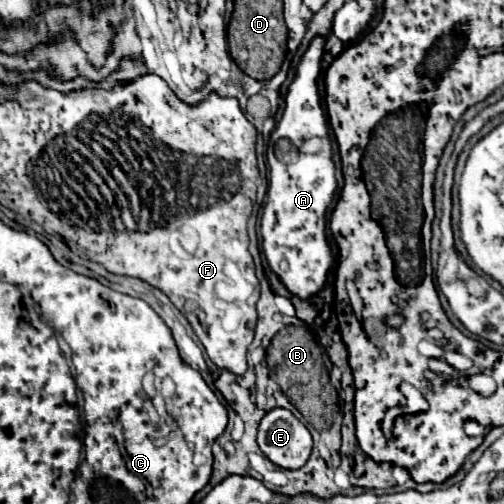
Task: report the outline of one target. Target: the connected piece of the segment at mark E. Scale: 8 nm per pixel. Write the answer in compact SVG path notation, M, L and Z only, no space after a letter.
M286 408L270 410L258 426L260 450L280 468L302 468L312 452L308 428Z

